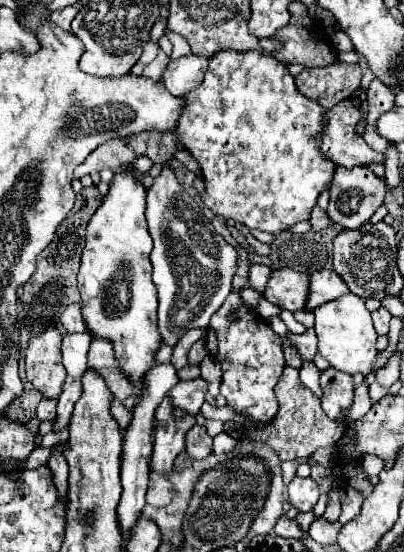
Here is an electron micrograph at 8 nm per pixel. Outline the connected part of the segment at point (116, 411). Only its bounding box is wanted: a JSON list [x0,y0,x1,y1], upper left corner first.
[111,402,133,430]

